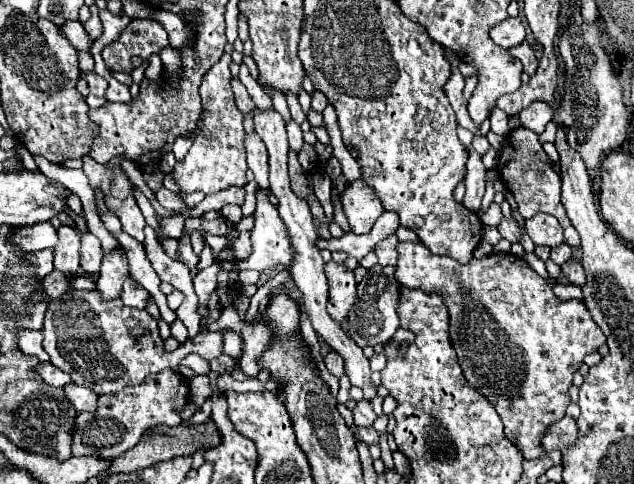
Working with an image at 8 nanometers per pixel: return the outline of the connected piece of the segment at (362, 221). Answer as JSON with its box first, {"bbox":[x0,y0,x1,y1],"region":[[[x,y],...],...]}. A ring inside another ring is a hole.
{"bbox":[340,179,384,233],"region":[[[362,179],[346,187],[340,199],[352,233],[368,233],[376,219],[384,213],[380,199]]]}

